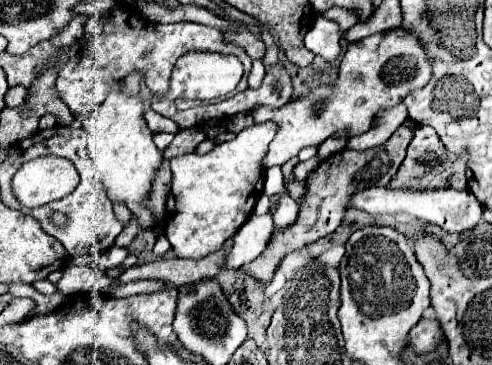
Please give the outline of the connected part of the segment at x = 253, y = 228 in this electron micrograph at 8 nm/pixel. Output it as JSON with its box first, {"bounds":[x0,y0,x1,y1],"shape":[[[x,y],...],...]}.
{"bounds":[223,206,275,270],"shape":[[[275,206],[269,214],[263,214],[263,216],[251,214],[249,220],[237,230],[237,234],[233,238],[233,246],[223,262],[225,270],[239,268],[243,264],[251,262],[253,258],[257,258],[257,254],[261,254],[261,250],[265,250],[265,246],[269,244],[269,238],[273,234],[273,228],[275,228],[273,214],[275,214]]]}

